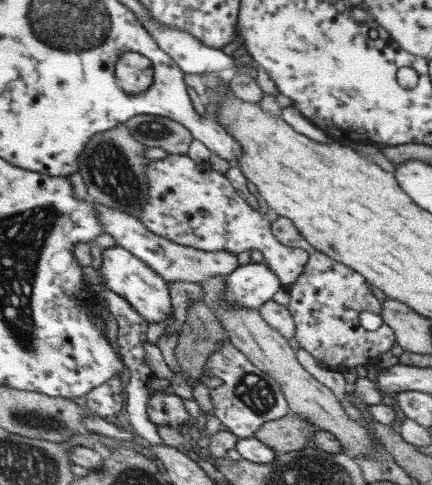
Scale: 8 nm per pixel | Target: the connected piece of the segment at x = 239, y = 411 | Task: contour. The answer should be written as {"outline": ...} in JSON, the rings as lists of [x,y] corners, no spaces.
{"outline":[[[227,339],[223,348],[215,352],[207,368],[210,368],[213,376],[223,380],[222,386],[211,389],[215,416],[221,420],[225,428],[229,428],[229,431],[242,439],[256,437],[265,422],[282,418],[284,414],[292,412],[288,410],[288,400],[281,385],[270,378],[261,367],[256,366],[249,355],[231,340]]]}

